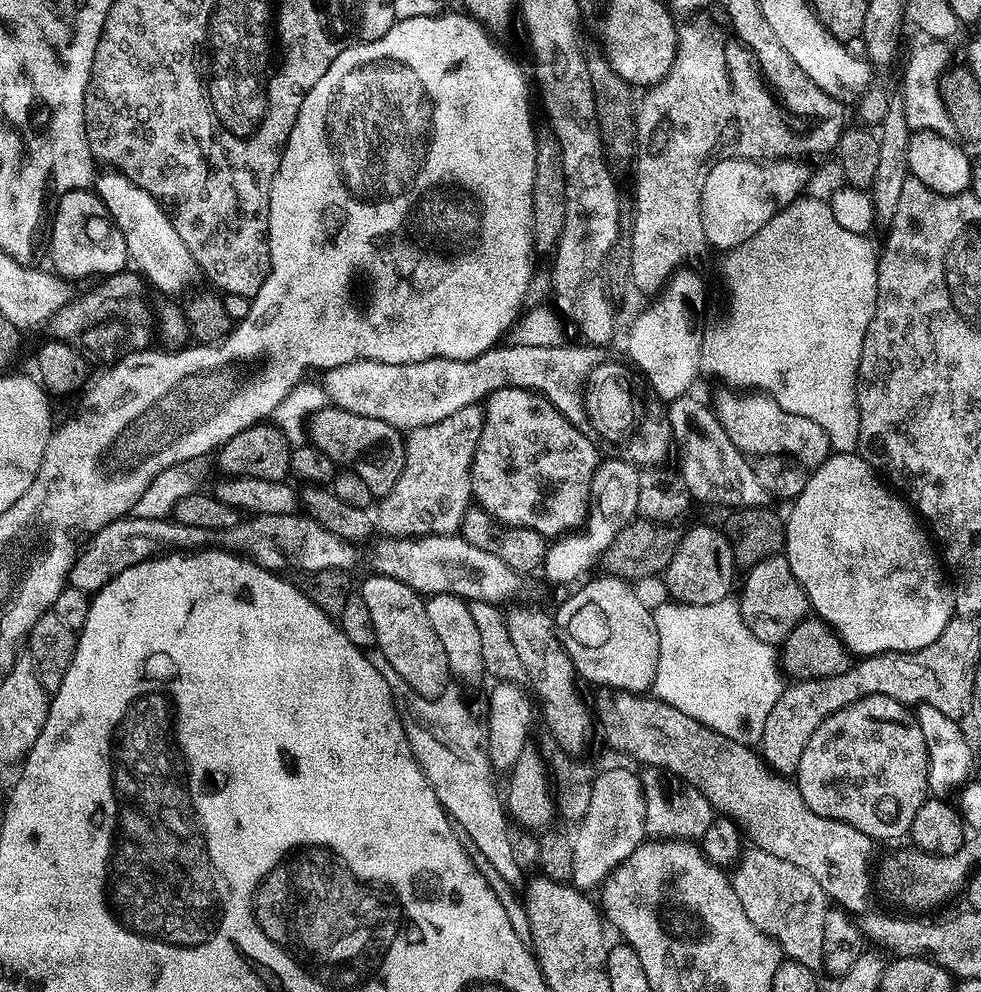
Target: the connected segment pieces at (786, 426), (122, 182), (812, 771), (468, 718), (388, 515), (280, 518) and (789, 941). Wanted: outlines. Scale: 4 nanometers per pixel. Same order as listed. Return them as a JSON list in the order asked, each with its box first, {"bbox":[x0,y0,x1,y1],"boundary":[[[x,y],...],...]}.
[{"bbox":[714,394,832,470],"boundary":[[[748,394],[745,400],[728,400],[728,404],[714,404],[714,409],[716,412],[724,412],[722,426],[728,424],[726,432],[732,432],[731,441],[749,457],[786,452],[802,462],[805,468],[815,470],[828,461],[832,452],[830,438],[826,430],[818,426],[818,422],[810,422],[810,418],[790,414],[768,394]]]},{"bbox":[94,170,198,292],"boundary":[[[115,170],[105,171],[105,176],[97,175],[94,180],[94,191],[97,196],[103,200],[108,207],[108,215],[115,220],[119,226],[120,232],[124,236],[124,241],[128,247],[128,255],[131,263],[138,269],[140,276],[150,285],[153,284],[160,292],[180,292],[192,280],[192,275],[197,275],[198,269],[196,260],[190,254],[190,250],[186,250],[186,242],[182,242],[182,238],[178,238],[178,230],[174,230],[174,226],[170,222],[167,212],[160,207],[160,204],[150,194],[146,194],[146,190],[142,190],[138,186],[134,186],[134,182],[130,182],[125,176],[120,175]]]},{"bbox":[794,696,930,842],"boundary":[[[863,696],[861,700],[851,704],[849,708],[843,708],[830,714],[818,726],[818,730],[814,730],[814,734],[809,736],[806,746],[802,750],[802,758],[794,773],[794,783],[802,794],[806,806],[810,806],[810,810],[814,810],[814,814],[822,814],[829,816],[831,820],[846,822],[857,828],[862,834],[869,836],[874,842],[896,840],[899,836],[907,837],[912,830],[914,814],[918,814],[918,810],[924,805],[930,792],[928,787],[928,747],[922,736],[920,724],[916,721],[915,711],[911,707],[899,704],[897,700],[889,696]]]},{"bbox":[368,650,520,887],"boundary":[[[372,650],[368,652],[368,657],[370,662],[374,662],[374,670],[378,670],[382,678],[386,678],[386,686],[390,686],[414,758],[426,774],[438,802],[458,825],[459,831],[472,839],[471,847],[476,847],[484,855],[485,862],[510,887],[518,887],[520,864],[516,861],[512,836],[508,833],[509,817],[506,815],[505,801],[501,793],[500,796],[496,793],[492,758],[488,755],[486,732],[481,721],[479,724],[472,717],[471,710],[453,694],[445,694],[437,700],[420,696],[408,685],[406,678],[402,678],[402,674],[398,674],[398,670],[390,666],[386,654]]]},{"bbox":[378,403,484,538],"boundary":[[[479,403],[463,406],[433,425],[409,431],[404,465],[394,490],[379,501],[378,528],[392,538],[450,536],[460,531],[472,495],[472,459],[482,434],[484,409]]]},{"bbox":[69,514,353,594],"boundary":[[[129,514],[123,520],[115,520],[98,530],[98,534],[83,545],[82,551],[72,563],[69,585],[95,594],[118,574],[139,569],[136,567],[143,560],[151,561],[159,557],[162,550],[204,550],[209,546],[219,546],[221,549],[235,552],[251,560],[253,564],[269,570],[284,570],[280,568],[289,564],[292,568],[301,568],[301,573],[311,574],[326,568],[348,570],[352,564],[353,545],[323,528],[307,514],[252,514],[241,518],[229,528],[182,526],[171,518],[151,520]]]},{"bbox":[730,846,830,970],"boundary":[[[755,846],[749,849],[738,858],[730,878],[742,902],[742,910],[779,944],[787,959],[802,962],[802,966],[810,966],[813,970],[819,969],[824,962],[822,926],[826,926],[826,914],[830,910],[829,893],[824,892],[806,870],[794,866],[794,862],[774,858],[774,854],[766,854],[766,850]]]}]

